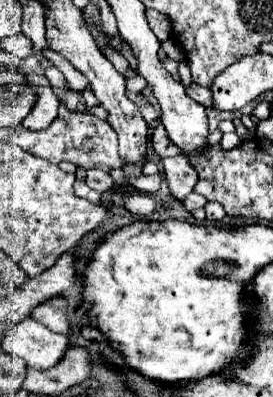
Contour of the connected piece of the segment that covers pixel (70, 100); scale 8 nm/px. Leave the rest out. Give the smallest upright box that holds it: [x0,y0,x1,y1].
[58,89,88,111]

